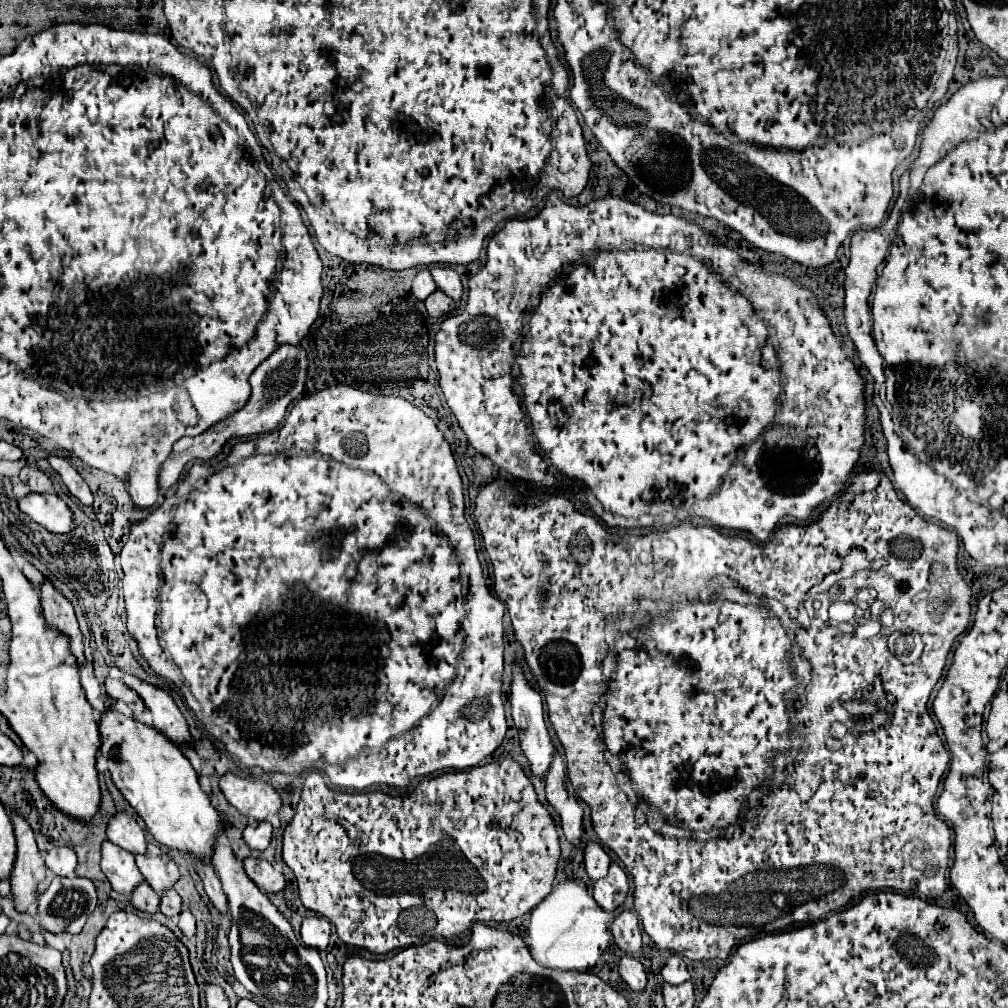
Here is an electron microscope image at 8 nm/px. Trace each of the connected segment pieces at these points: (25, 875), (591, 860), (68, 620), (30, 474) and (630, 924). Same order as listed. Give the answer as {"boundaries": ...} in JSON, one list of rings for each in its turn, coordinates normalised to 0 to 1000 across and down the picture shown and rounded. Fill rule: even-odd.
{"boundaries":[[[[15,804],[9,806],[17,831],[17,847],[11,863],[11,885],[15,889],[15,899],[23,905],[35,893],[39,877],[47,871],[47,859],[39,847],[35,827],[27,812]]],[[[582,833],[580,841],[578,841],[578,849],[580,849],[580,863],[586,873],[594,873],[594,871],[602,869],[606,851],[594,835]]],[[[45,573],[41,577],[39,591],[41,591],[41,601],[43,601],[43,609],[45,609],[47,619],[59,623],[61,627],[64,627],[70,633],[70,647],[76,651],[76,657],[80,659],[84,655],[82,629],[78,625],[70,597],[51,579],[49,573]]],[[[23,462],[19,474],[21,474],[33,488],[47,488],[47,486],[53,484],[51,474],[49,474],[45,468],[41,468],[39,464],[33,464],[33,462]]],[[[614,903],[610,907],[610,913],[606,917],[610,937],[620,942],[624,948],[632,948],[636,942],[636,925],[634,925],[634,913],[624,903]]]]}

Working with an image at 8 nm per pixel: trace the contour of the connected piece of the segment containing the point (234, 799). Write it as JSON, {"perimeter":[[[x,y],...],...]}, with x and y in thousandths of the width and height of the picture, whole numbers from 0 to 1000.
{"perimeter":[[[229,766],[219,770],[217,782],[241,810],[253,813],[265,813],[269,808],[277,808],[279,804],[279,790],[275,784],[265,776],[241,774]]]}

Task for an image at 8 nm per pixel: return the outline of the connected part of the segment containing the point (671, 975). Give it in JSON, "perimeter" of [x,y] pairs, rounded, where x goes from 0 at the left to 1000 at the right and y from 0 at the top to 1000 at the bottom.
{"perimeter":[[[674,946],[664,948],[664,952],[660,954],[656,966],[658,966],[658,972],[664,974],[664,976],[676,976],[676,974],[682,974],[686,970],[684,962],[682,962],[682,958],[680,958],[680,954]]]}

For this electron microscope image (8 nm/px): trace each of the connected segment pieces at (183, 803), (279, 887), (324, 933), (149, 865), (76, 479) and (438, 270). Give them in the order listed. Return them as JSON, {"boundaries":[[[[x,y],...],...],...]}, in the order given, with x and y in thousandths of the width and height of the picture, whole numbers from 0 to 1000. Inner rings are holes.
{"boundaries":[[[[110,702],[102,708],[98,718],[102,748],[108,752],[108,766],[122,788],[122,792],[142,812],[148,827],[160,839],[170,843],[191,847],[193,853],[209,855],[217,827],[227,821],[221,806],[211,800],[207,788],[197,780],[197,770],[191,764],[180,742],[166,734],[154,722],[136,716],[132,710],[124,710]]],[[[245,851],[243,853],[243,865],[245,869],[263,885],[263,887],[275,887],[281,885],[285,879],[283,869],[273,863],[267,855],[263,853],[253,853],[253,851]]],[[[303,911],[299,917],[299,933],[307,940],[322,942],[326,938],[328,919],[322,911]]],[[[146,837],[144,847],[134,849],[136,859],[142,867],[142,871],[150,877],[154,885],[162,885],[172,879],[172,875],[178,871],[176,857],[154,837]]],[[[49,450],[47,456],[49,456],[51,464],[61,472],[61,476],[66,480],[68,488],[70,488],[80,500],[84,500],[84,502],[92,500],[92,490],[90,490],[86,478],[80,474],[80,470],[78,470],[64,454],[55,452],[55,450]]],[[[432,264],[432,266],[428,266],[428,274],[430,274],[434,286],[439,288],[445,296],[449,296],[449,298],[457,296],[459,284],[457,284],[457,278],[455,278],[455,274],[453,274],[453,270],[449,266]]]]}

